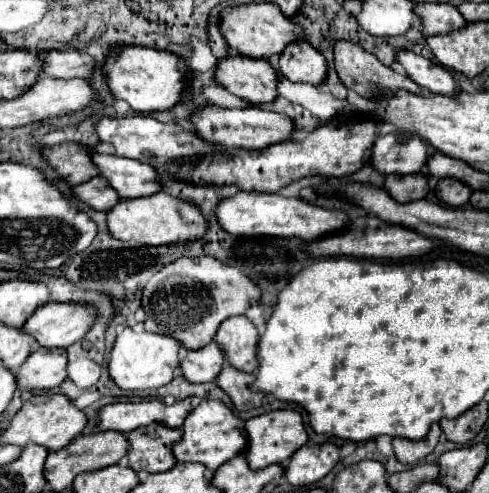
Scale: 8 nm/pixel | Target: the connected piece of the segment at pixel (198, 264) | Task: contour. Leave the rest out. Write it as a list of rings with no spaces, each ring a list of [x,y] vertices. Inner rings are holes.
[[[182,257],[166,265],[144,287],[142,307],[146,311],[144,329],[158,335],[170,335],[186,349],[200,349],[216,337],[220,323],[234,315],[244,315],[252,303],[262,299],[262,289],[240,269],[234,269],[214,257]]]

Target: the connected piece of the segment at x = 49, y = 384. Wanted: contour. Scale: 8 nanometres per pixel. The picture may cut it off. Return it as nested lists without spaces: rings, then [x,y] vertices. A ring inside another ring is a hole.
[[[42,349],[30,353],[18,371],[18,389],[50,391],[62,385],[68,377],[68,355],[66,349]]]

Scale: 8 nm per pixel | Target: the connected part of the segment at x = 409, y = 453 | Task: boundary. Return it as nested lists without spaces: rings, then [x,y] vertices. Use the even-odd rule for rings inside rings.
[[[434,423],[430,427],[430,433],[422,439],[422,441],[410,441],[410,439],[404,439],[404,437],[394,437],[392,439],[392,445],[394,445],[394,455],[400,463],[404,465],[414,465],[418,461],[422,461],[426,455],[430,455],[440,439],[440,425]]]

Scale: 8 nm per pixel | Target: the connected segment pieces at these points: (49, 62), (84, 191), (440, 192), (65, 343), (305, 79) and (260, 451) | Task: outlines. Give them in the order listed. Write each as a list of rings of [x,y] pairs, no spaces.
[[[48,51],[46,53],[46,77],[54,79],[72,79],[82,77],[88,79],[92,73],[92,59],[88,55],[80,53],[60,53],[60,51]]]
[[[94,177],[78,187],[72,189],[74,197],[98,211],[108,211],[110,205],[116,205],[120,201],[118,193],[102,179],[102,177]]]
[[[440,179],[436,185],[436,197],[450,207],[466,205],[470,195],[472,195],[472,189],[456,179]]]
[[[46,303],[42,309],[36,309],[34,315],[24,323],[24,331],[34,335],[42,347],[70,347],[76,341],[82,341],[86,333],[96,323],[98,309],[86,303]]]
[[[292,41],[280,55],[280,73],[294,83],[318,85],[326,77],[326,59],[308,41]]]
[[[278,409],[246,421],[248,431],[248,453],[246,459],[252,469],[264,469],[272,463],[286,463],[294,451],[308,443],[308,433],[304,429],[302,415],[296,409]]]

